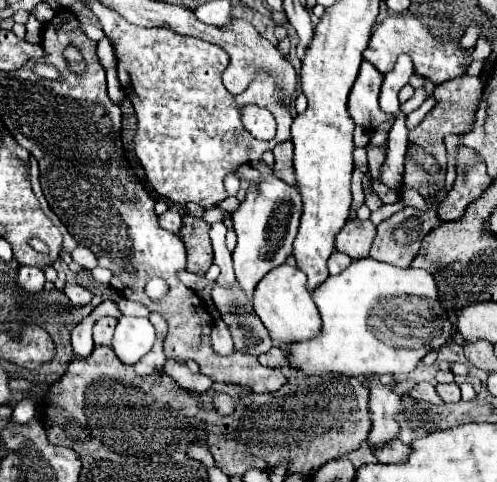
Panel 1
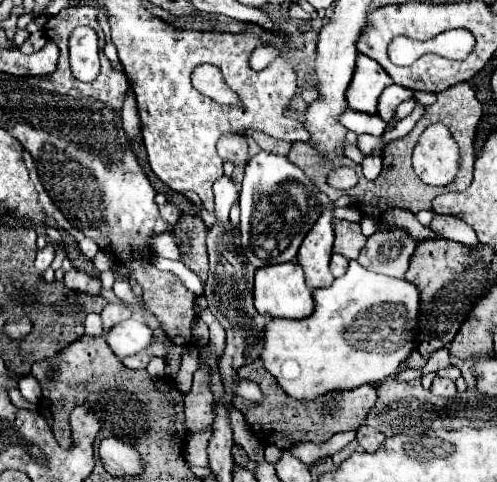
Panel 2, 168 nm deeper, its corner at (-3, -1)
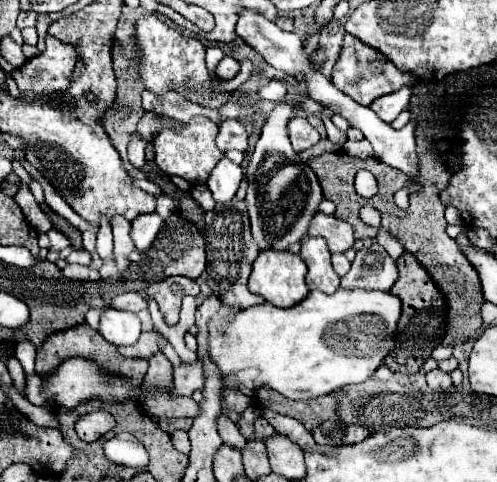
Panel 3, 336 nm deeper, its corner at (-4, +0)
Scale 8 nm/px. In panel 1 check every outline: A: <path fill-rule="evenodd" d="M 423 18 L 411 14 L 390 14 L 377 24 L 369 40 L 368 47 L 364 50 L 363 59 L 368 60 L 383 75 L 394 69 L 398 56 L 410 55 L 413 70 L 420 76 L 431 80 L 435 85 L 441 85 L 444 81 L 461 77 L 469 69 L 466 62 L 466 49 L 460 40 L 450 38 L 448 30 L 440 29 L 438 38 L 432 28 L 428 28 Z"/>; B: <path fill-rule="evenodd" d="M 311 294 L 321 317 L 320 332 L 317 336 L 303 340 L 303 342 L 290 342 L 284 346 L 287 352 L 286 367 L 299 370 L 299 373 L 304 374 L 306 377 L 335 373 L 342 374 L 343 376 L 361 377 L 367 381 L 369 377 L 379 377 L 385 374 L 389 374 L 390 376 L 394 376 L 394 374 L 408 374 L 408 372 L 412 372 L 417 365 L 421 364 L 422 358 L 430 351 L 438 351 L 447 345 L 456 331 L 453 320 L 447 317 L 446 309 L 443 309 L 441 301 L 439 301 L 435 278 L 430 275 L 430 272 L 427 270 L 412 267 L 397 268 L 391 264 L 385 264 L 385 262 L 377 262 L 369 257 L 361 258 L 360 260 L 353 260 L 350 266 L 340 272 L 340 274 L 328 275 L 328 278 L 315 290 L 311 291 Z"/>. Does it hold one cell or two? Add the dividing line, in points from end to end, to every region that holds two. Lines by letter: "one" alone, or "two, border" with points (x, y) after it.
A: one
B: one

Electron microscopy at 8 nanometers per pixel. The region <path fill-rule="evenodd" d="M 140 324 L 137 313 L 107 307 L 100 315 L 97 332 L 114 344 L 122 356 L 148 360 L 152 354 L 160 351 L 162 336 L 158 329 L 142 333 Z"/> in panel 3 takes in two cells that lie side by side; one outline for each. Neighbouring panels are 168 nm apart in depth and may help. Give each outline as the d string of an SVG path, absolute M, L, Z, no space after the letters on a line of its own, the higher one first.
M107 307L100 315L97 332L116 347L131 346L142 333L140 324L137 313Z
M152 329L141 333L134 345L117 347L117 349L126 358L145 358L148 360L152 354L160 351L159 341L161 337L161 332L158 329Z

